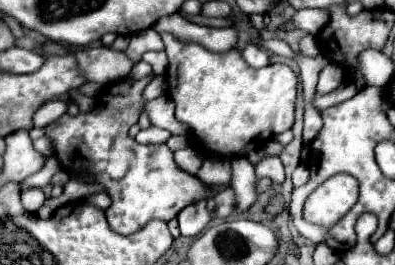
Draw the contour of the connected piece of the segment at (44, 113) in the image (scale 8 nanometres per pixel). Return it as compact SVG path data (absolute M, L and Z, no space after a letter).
M53 100L53 102L47 102L47 104L45 104L43 108L39 108L37 114L33 116L33 124L35 124L37 128L49 126L51 122L59 120L59 118L67 112L69 104L73 104L73 102L75 102L75 100Z

